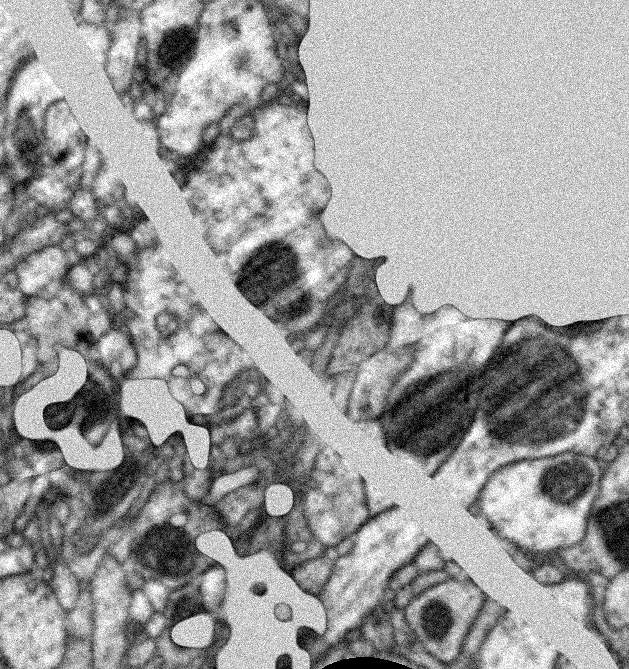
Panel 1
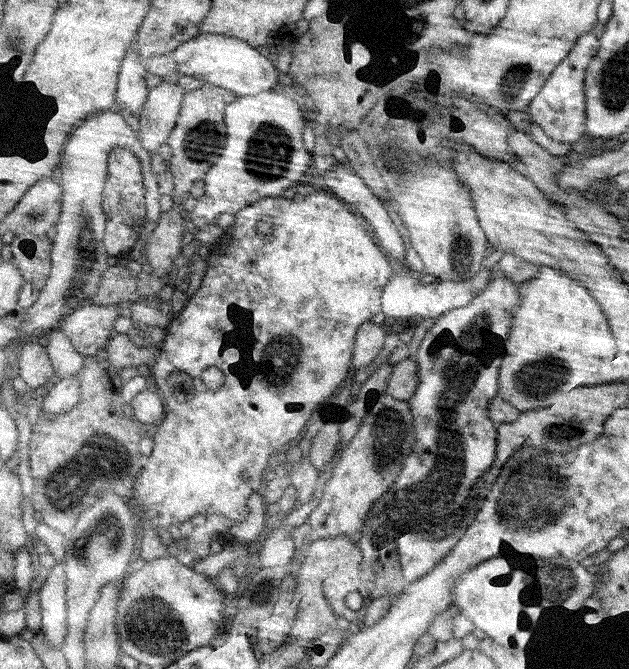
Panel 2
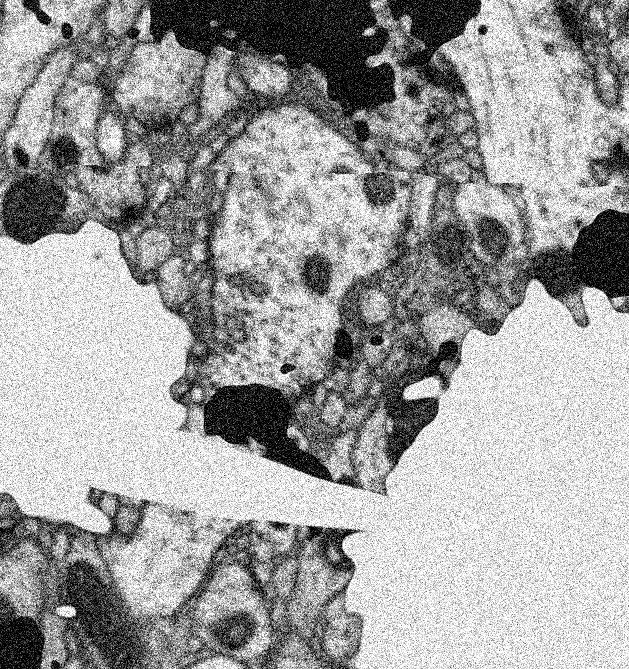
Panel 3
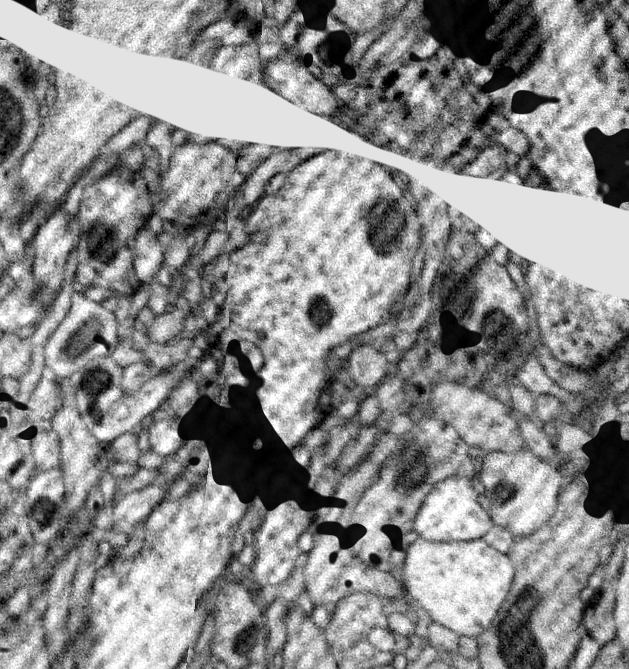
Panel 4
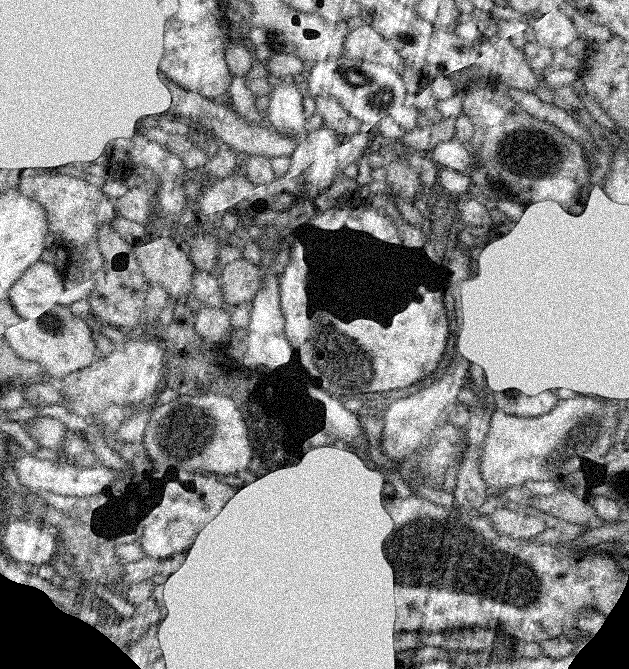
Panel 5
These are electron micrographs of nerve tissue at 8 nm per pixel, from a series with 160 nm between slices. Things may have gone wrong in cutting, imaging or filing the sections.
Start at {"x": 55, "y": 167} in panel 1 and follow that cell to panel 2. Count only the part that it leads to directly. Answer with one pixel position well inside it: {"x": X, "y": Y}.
{"x": 79, "y": 256}

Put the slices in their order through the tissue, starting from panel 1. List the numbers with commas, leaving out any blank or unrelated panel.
1, 2, 3, 4, 5

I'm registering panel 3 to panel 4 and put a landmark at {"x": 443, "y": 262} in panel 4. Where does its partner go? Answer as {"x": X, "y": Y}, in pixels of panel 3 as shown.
{"x": 442, "y": 201}

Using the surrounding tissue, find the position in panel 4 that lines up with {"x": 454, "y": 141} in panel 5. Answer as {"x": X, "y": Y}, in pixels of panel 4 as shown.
{"x": 133, "y": 296}

